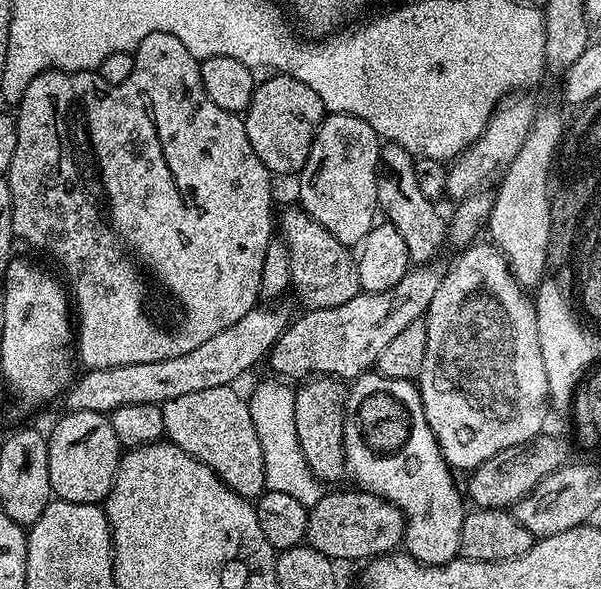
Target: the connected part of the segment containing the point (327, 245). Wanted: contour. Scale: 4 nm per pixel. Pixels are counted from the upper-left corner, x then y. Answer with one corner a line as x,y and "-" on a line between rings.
292,204
280,218
278,215
277,230
283,233
280,234
281,241
289,252
293,294
304,302
307,310
337,308
361,293
356,255
348,246
341,244
333,232
321,228
321,224
317,224
317,220
310,218
302,208

